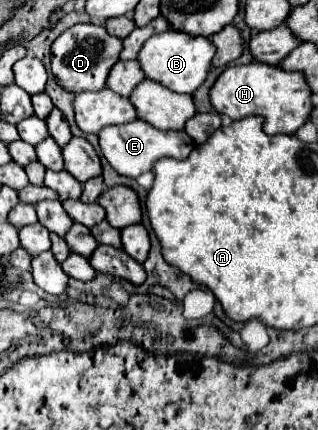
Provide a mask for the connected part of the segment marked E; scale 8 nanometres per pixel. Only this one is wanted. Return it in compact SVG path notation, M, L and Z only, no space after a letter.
M136 119L132 123L124 123L124 125L104 127L98 133L98 141L100 141L100 151L106 157L106 161L110 163L110 167L118 175L124 175L124 177L130 177L130 179L136 179L138 175L150 171L154 161L158 161L162 157L186 159L188 153L192 151L192 139L188 139L184 133L158 131L158 129L150 127L148 123L144 123L140 119Z

